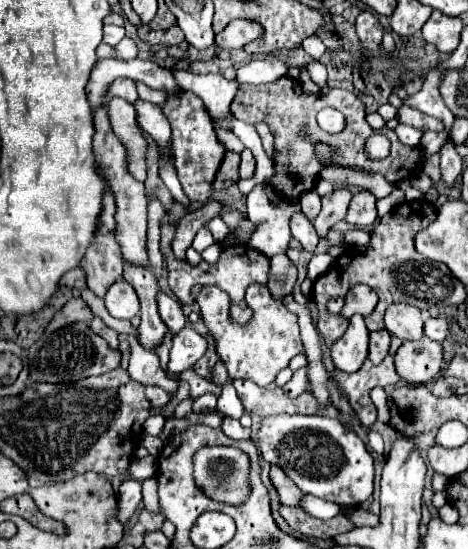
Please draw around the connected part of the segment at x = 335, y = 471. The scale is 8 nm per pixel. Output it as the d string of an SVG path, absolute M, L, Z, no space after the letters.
M274 415L264 417L256 441L266 463L278 465L302 493L338 505L362 505L374 491L374 457L362 439L338 419L322 415Z

